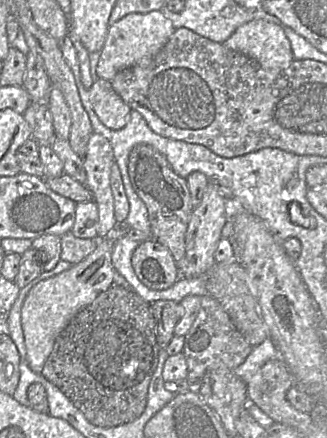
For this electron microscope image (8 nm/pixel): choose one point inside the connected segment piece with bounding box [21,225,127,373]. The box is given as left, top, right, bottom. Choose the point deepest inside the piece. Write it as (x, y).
(49, 306)

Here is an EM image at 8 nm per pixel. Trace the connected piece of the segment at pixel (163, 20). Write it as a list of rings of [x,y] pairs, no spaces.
[[[160,10],[148,13],[130,13],[110,25],[97,65],[99,79],[112,81],[118,72],[137,65],[149,64],[168,42],[175,27]]]

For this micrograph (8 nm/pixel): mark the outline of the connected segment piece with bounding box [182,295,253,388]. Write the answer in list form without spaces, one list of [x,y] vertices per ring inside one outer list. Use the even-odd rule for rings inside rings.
[[[211,295],[201,298],[198,315],[184,339],[182,353],[187,363],[186,380],[192,388],[196,387],[204,375],[211,370],[234,370],[246,360],[253,349],[237,330],[219,302]]]

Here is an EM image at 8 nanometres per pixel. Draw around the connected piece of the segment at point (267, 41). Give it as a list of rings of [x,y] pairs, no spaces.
[[[263,19],[241,25],[223,44],[252,58],[266,70],[286,68],[294,60],[282,27]]]

